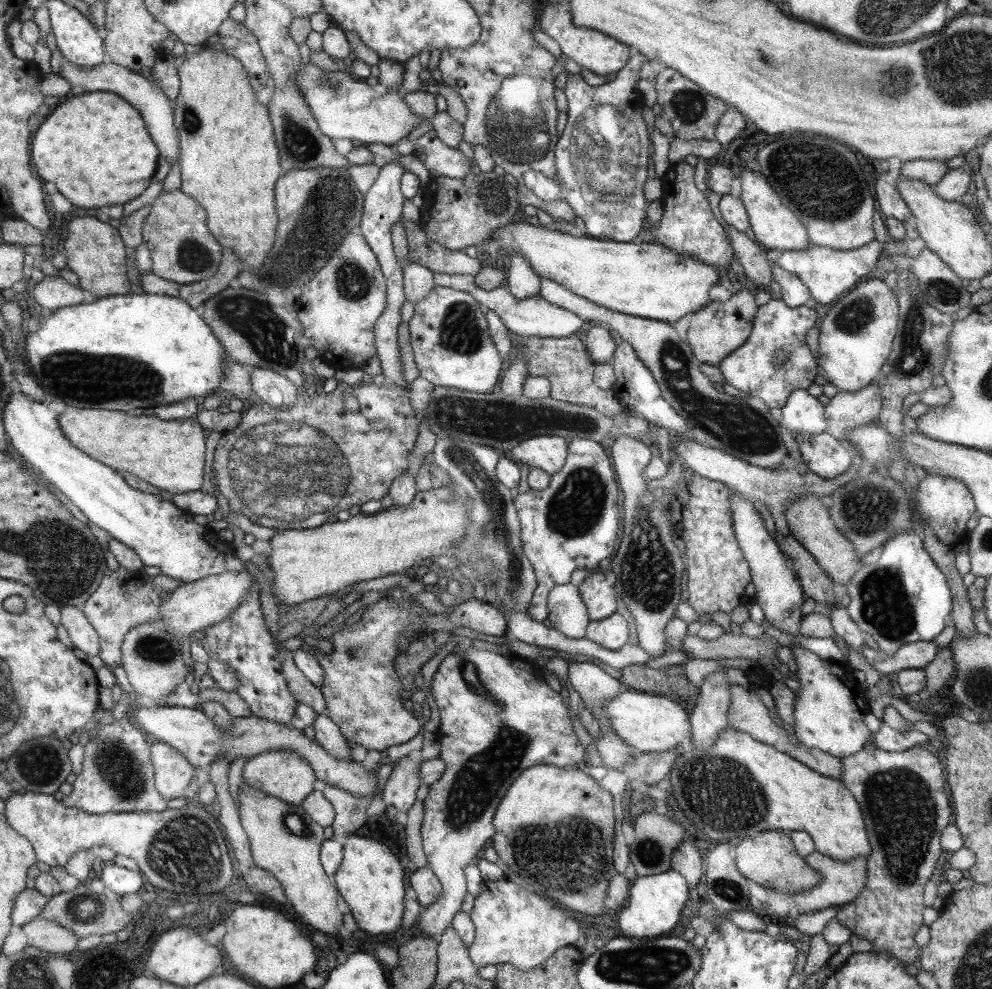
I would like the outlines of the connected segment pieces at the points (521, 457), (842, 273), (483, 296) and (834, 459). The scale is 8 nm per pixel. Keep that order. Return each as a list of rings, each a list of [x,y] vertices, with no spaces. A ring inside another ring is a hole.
[[[535,436],[512,448],[508,458],[552,475],[561,470],[566,462],[569,454],[567,441],[560,436]]]
[[[875,241],[851,250],[837,250],[809,244],[803,250],[770,253],[770,260],[779,268],[798,276],[798,279],[809,289],[812,302],[829,304],[851,291],[867,272],[874,270],[881,245],[880,242]]]
[[[505,282],[501,283],[497,288],[486,290],[478,288],[477,285],[471,283],[467,289],[476,301],[483,303],[487,310],[492,310],[497,313],[497,316],[502,320],[503,325],[511,330],[516,336],[527,336],[537,338],[567,338],[573,336],[581,328],[581,325],[586,322],[574,312],[569,312],[567,309],[561,308],[558,305],[553,305],[550,302],[543,300],[538,294],[530,296],[525,300],[515,300],[510,295],[510,291]]]
[[[827,432],[797,434],[794,436],[805,466],[824,479],[837,478],[851,466],[851,451],[843,441],[838,441]]]

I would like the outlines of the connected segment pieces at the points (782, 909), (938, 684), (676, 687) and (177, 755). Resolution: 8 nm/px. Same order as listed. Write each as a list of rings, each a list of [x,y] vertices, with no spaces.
[[[813,851],[804,860],[811,868],[819,872],[822,876],[822,881],[811,890],[795,894],[781,894],[780,892],[775,892],[774,889],[767,889],[767,903],[765,903],[763,912],[761,912],[763,918],[769,914],[778,916],[776,922],[780,924],[789,922],[787,920],[789,910],[797,910],[801,914],[843,905],[853,900],[863,890],[863,887],[866,886],[866,860],[863,857],[855,857],[848,861],[838,861],[828,856],[822,856],[820,852]]]
[[[950,643],[943,648],[936,645],[937,655],[922,670],[925,675],[925,686],[917,693],[920,699],[936,698],[945,680],[953,674],[953,657]]]
[[[631,664],[619,669],[618,681],[633,691],[661,695],[678,702],[686,709],[695,706],[699,688],[694,687],[684,675],[683,665],[666,667],[666,671]]]
[[[154,740],[151,743],[154,767],[154,787],[166,801],[180,798],[193,778],[193,765],[175,748]]]

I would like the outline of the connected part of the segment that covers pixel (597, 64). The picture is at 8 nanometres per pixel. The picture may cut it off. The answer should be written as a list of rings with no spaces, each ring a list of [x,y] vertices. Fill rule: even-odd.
[[[545,1],[539,3],[539,28],[549,38],[553,39],[559,45],[561,53],[573,60],[581,69],[586,69],[596,74],[603,76],[619,72],[629,60],[629,48],[622,41],[614,40],[613,37],[606,36],[606,33],[596,31],[595,29],[580,27],[571,20],[570,6],[564,2],[557,3],[557,6]]]

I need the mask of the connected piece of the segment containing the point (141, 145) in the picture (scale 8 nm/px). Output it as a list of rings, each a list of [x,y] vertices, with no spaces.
[[[107,91],[83,93],[59,106],[37,132],[32,158],[39,174],[55,182],[77,208],[127,204],[151,182],[157,148],[147,136],[138,110],[122,96]]]

